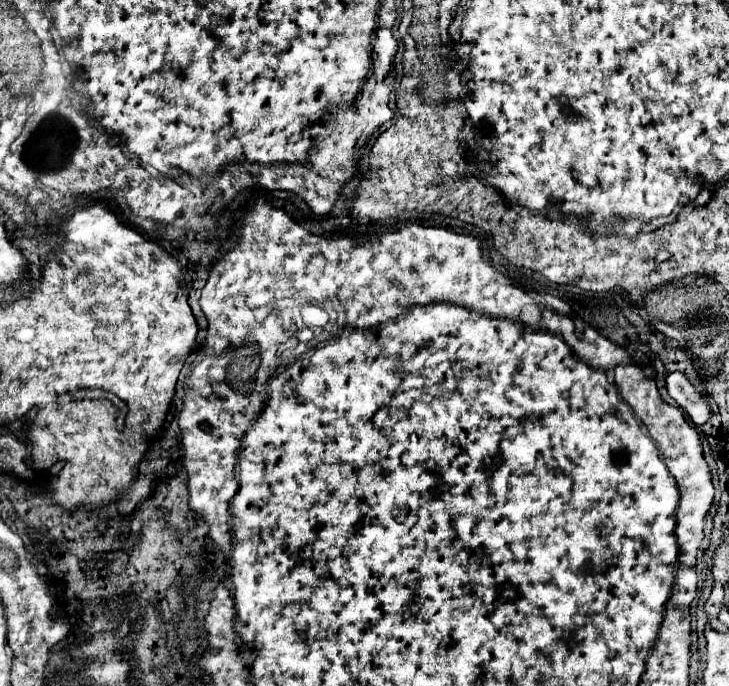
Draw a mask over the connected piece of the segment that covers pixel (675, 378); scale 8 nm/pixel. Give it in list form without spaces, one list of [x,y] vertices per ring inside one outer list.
[[[672,372],[666,378],[668,394],[678,402],[680,408],[692,418],[696,426],[702,426],[710,418],[710,404],[704,400],[704,396],[692,386],[688,376],[684,372]]]

